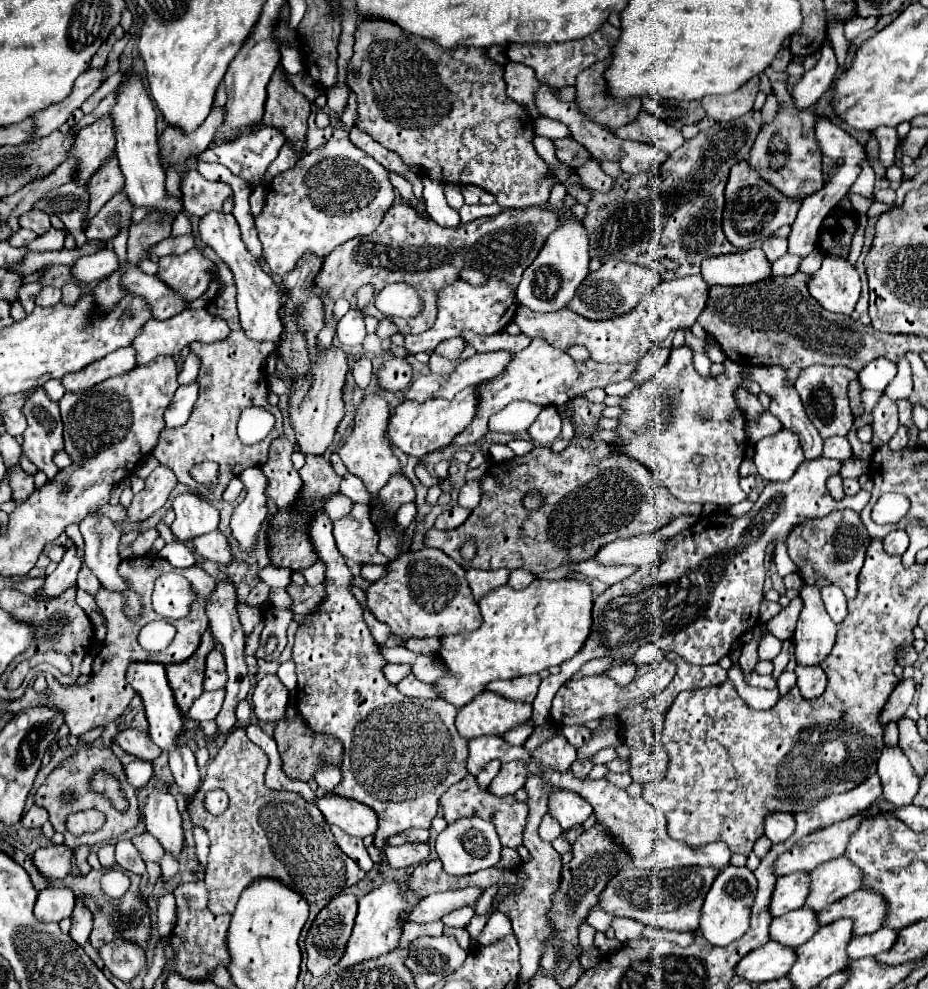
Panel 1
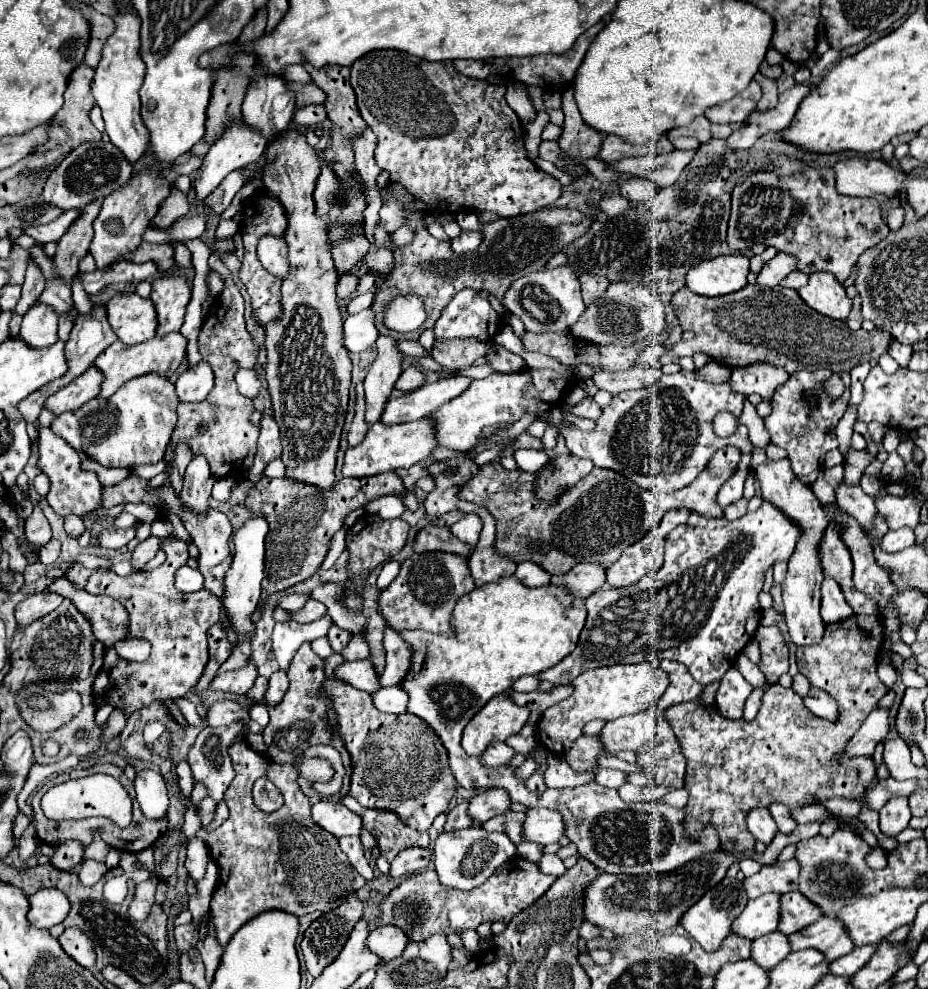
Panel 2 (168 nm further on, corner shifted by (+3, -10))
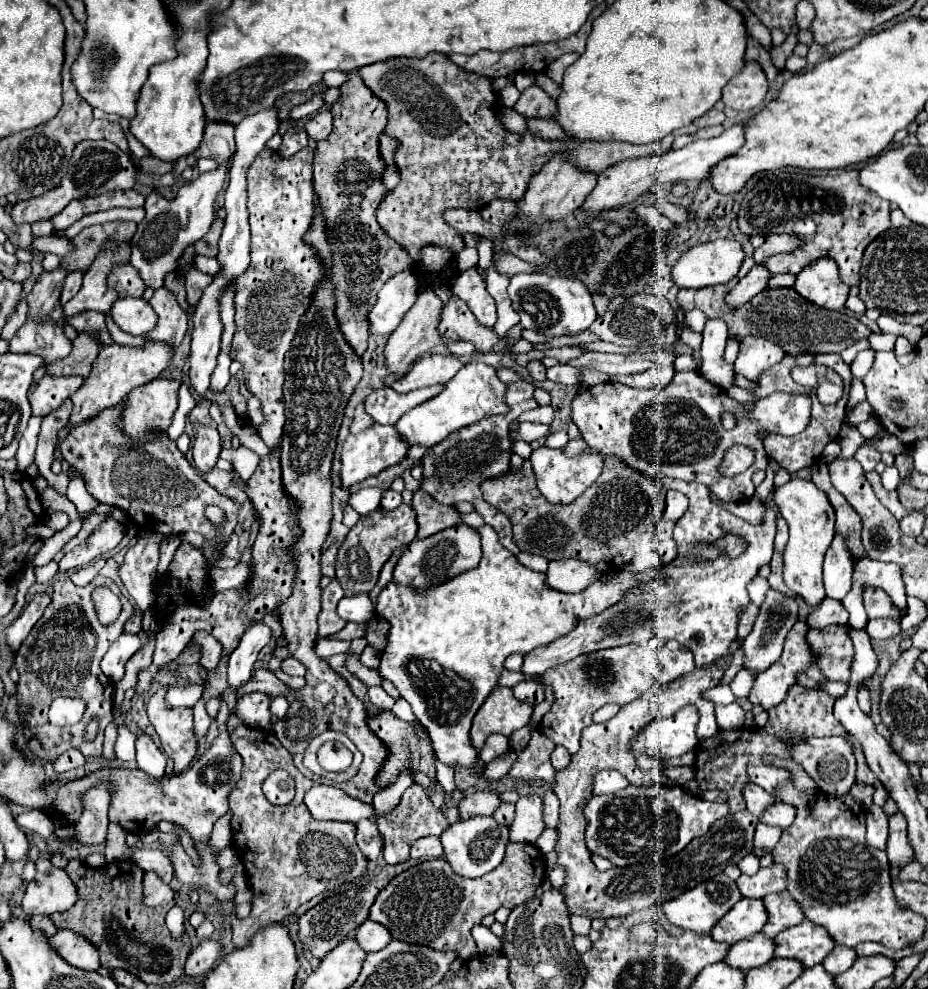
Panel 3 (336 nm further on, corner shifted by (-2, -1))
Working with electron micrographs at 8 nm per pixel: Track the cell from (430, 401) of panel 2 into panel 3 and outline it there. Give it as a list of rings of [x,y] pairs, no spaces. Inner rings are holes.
[[[444,384],[412,390],[408,394],[398,394],[392,388],[380,388],[380,390],[374,390],[366,398],[364,404],[366,404],[368,414],[374,418],[374,422],[378,422],[378,424],[396,424],[408,410],[412,410],[418,404],[438,396],[440,390],[444,390]]]

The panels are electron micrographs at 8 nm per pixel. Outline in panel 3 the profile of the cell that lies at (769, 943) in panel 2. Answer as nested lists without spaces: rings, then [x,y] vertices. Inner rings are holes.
[[[762,932],[754,934],[752,938],[744,938],[740,942],[736,942],[736,946],[730,948],[728,958],[724,962],[736,966],[736,968],[756,968],[756,966],[764,966],[766,962],[770,962],[774,958],[774,950],[776,944],[772,938],[766,938]]]

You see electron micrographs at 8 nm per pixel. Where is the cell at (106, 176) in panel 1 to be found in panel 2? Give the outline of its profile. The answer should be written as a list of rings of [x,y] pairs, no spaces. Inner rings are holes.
[[[93,201],[89,203],[85,209],[83,209],[83,215],[67,229],[67,235],[63,235],[57,243],[57,253],[53,255],[53,265],[55,265],[55,275],[63,281],[71,281],[77,273],[77,263],[79,259],[83,259],[87,253],[89,253],[89,243],[93,239],[93,219],[99,215],[99,207],[101,207],[101,201]]]

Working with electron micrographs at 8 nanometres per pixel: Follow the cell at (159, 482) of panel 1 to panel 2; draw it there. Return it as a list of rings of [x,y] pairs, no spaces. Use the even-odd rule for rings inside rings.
[[[131,527],[131,529],[127,529],[127,531],[103,529],[103,531],[99,533],[99,547],[101,547],[101,549],[121,549],[121,547],[125,547],[133,537],[135,537],[135,527]]]

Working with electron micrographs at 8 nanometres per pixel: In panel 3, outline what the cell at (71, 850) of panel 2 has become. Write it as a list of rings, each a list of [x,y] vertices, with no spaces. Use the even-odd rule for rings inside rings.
[[[100,782],[88,792],[84,792],[82,800],[82,816],[74,824],[76,830],[76,842],[84,846],[98,846],[106,838],[108,828],[108,808],[112,802],[112,790],[110,782]]]

